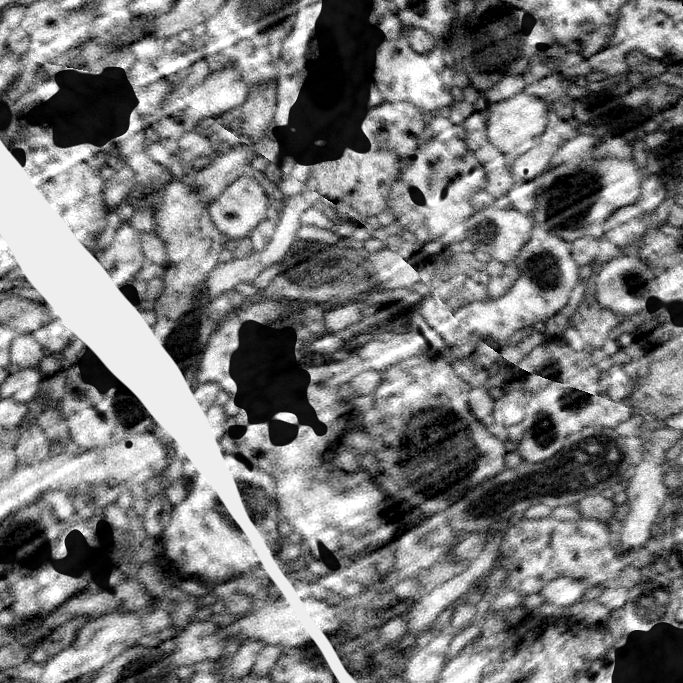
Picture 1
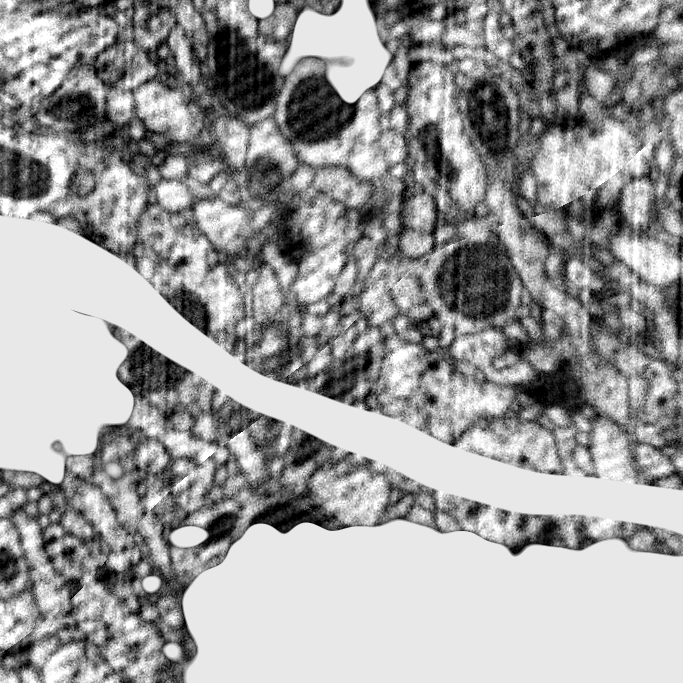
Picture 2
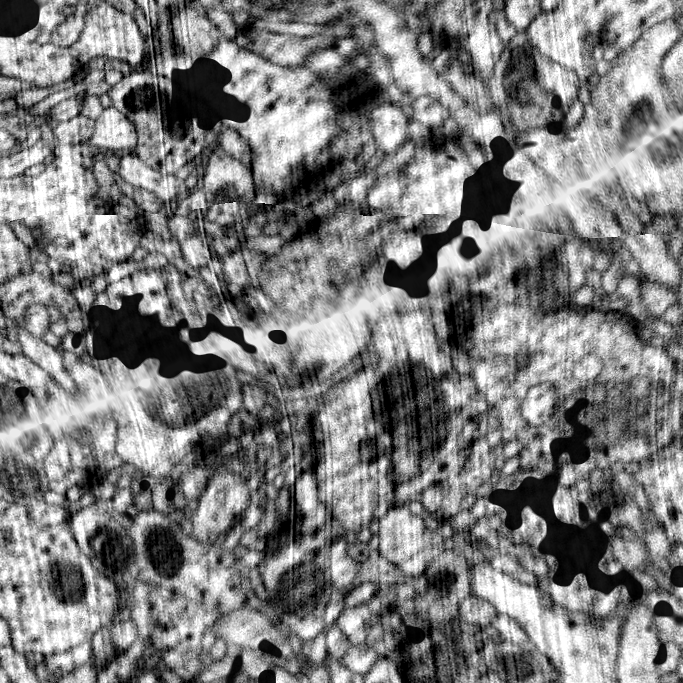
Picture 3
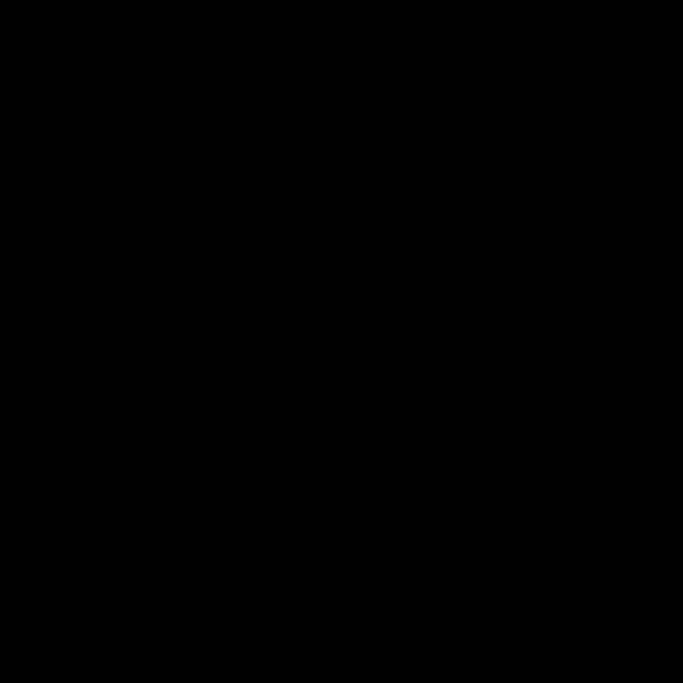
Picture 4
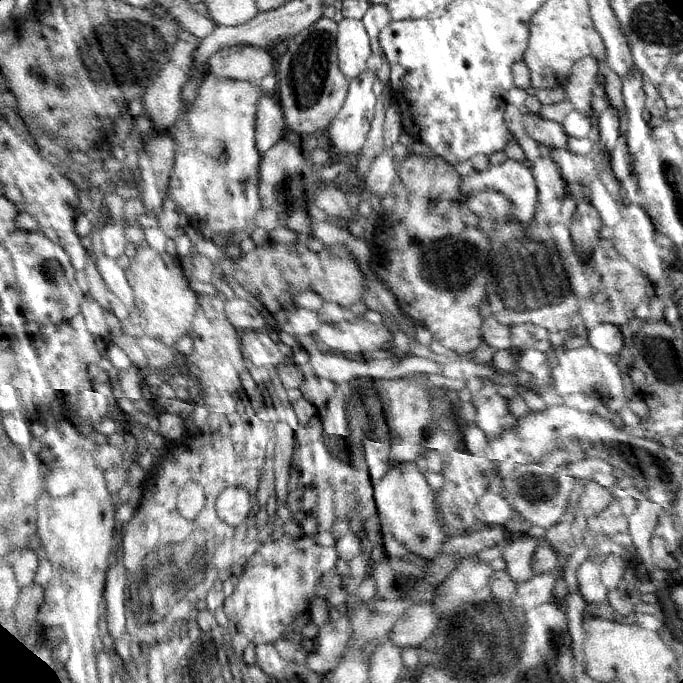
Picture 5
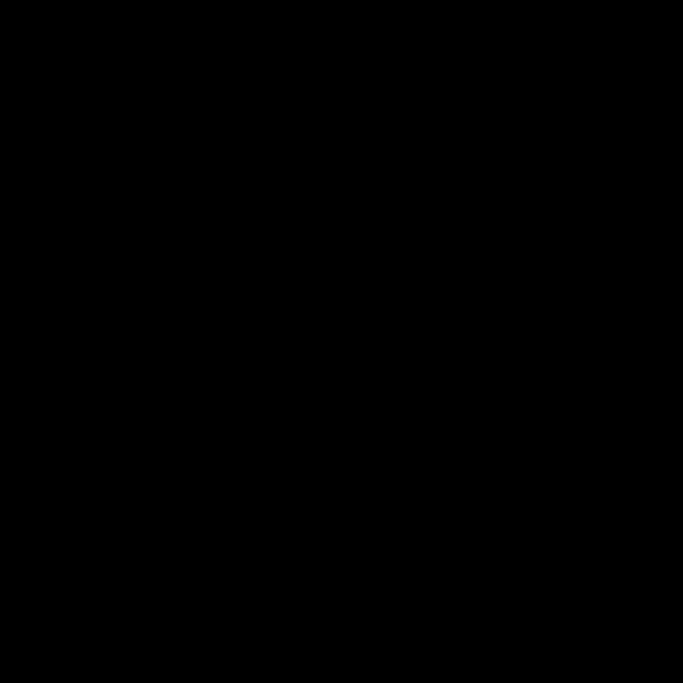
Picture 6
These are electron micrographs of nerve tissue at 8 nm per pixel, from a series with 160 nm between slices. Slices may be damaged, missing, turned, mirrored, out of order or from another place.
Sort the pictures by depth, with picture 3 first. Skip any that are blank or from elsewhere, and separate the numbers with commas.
3, 5, 2, 1

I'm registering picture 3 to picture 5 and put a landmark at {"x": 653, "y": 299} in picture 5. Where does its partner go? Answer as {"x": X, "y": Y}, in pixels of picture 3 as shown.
{"x": 121, "y": 478}

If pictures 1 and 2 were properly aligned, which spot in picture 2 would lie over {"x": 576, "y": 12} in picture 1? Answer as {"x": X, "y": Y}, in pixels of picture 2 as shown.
{"x": 61, "y": 31}

